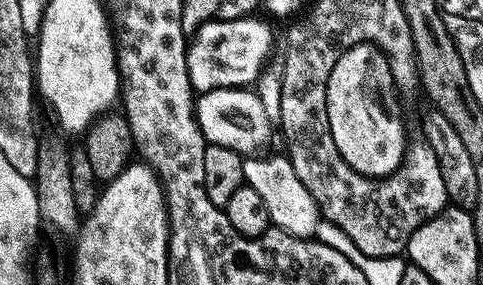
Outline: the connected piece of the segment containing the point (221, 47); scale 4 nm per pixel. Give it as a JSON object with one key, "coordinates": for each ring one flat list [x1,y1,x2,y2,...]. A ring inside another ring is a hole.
{"coordinates":[[257,16,223,20,216,17,203,23,188,39,185,59,189,82,194,91,221,90,230,88,249,88,256,83,262,71,266,69,265,57,269,54,269,45,273,36,269,26,260,22]]}

